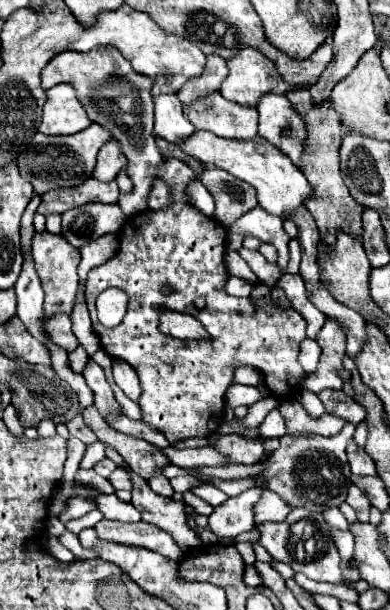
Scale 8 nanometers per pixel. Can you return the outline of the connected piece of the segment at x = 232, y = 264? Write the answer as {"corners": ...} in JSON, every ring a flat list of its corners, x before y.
{"corners":[[227,251,226,253,226,268,230,274,234,274,234,276,240,276,240,278,244,278,244,280,248,280,248,282,258,282,256,280,256,276,252,274,252,270,248,268,248,264,240,258,240,255,237,251]]}

